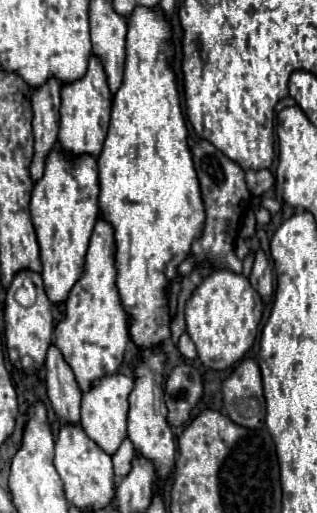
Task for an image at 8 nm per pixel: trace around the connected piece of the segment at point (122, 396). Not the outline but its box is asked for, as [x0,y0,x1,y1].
[82,374,134,456]

